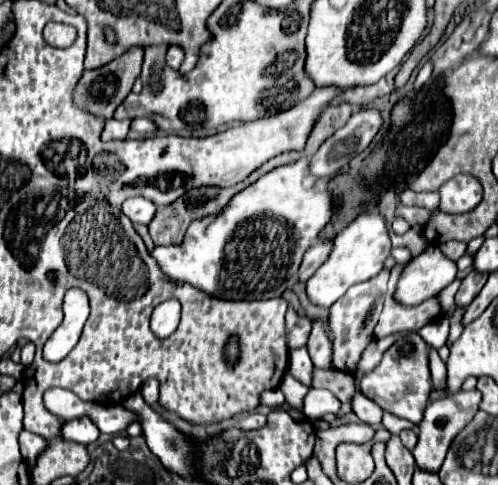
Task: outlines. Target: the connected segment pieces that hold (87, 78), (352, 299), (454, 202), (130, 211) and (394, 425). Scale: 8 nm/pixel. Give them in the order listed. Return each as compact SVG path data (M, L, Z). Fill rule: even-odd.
M140 46L130 48L128 52L124 52L120 58L112 60L110 64L98 68L98 70L90 70L84 72L82 80L78 82L76 90L74 90L74 102L86 110L90 110L92 114L110 118L114 114L114 110L124 102L124 98L130 94L134 80L140 76L140 68L142 68L142 54L144 50Z
M382 270L382 274L366 282L360 282L358 286L352 286L338 302L334 302L334 306L330 306L330 328L334 332L334 340L332 340L332 368L334 370L348 372L356 378L362 352L374 340L374 326L378 322L376 316L382 312L382 306L384 306L388 276L390 276L390 270Z
M454 176L440 188L440 212L464 214L482 200L482 186L474 176Z
M136 196L136 198L128 198L124 204L122 204L122 212L132 220L132 222L140 222L140 224L148 224L152 218L154 218L154 212L156 212L156 204L142 198L142 196Z
M384 414L384 418L382 418L382 426L384 426L388 432L392 432L392 434L400 434L402 430L410 430L410 428L414 428L414 424L406 422L406 420L402 420L402 418L394 418L392 414Z

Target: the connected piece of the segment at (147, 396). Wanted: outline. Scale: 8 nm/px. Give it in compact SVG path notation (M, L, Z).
M150 378L150 380L146 380L146 382L142 384L140 392L142 392L144 400L146 400L146 402L148 402L150 406L158 404L158 394L160 394L160 382L158 382L156 378Z

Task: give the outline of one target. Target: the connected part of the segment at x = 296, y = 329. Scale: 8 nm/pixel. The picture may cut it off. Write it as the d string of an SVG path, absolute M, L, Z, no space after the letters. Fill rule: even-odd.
M288 308L286 314L286 330L288 330L288 342L298 342L298 346L306 346L310 336L310 320L302 314L296 314L294 308Z

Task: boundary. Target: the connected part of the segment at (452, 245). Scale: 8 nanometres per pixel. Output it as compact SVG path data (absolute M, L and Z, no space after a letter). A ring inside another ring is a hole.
M446 242L446 246L440 246L440 250L448 258L454 258L454 260L458 260L460 256L464 256L466 254L466 248L468 248L466 242Z

